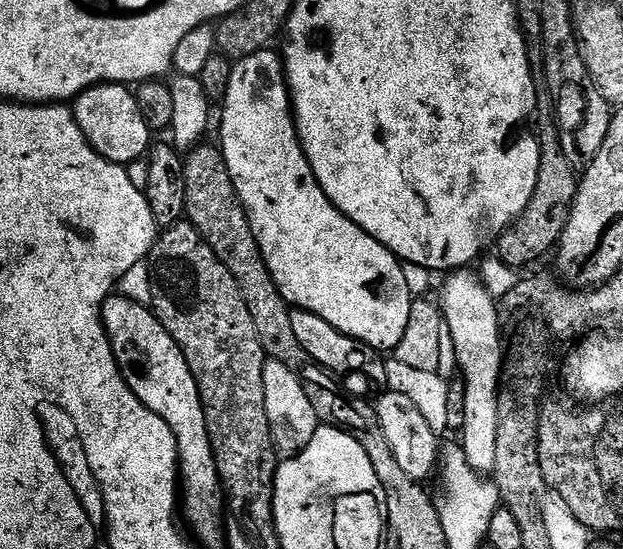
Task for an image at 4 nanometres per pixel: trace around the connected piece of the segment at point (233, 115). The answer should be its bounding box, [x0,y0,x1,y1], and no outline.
[219,48,415,351]

